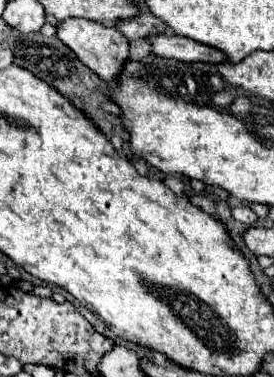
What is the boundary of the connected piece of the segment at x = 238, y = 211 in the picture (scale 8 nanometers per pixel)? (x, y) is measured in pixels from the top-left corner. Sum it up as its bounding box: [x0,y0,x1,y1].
[232,207,258,225]

